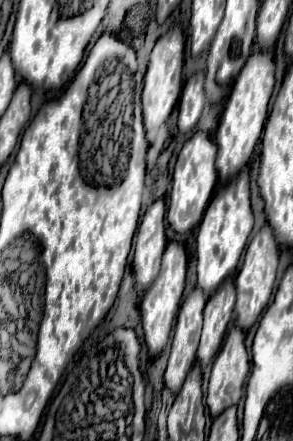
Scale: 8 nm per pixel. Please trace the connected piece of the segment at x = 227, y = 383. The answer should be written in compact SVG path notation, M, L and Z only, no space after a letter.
M233 324L225 336L221 352L217 352L207 386L207 406L211 416L219 416L225 408L239 402L243 384L249 374L249 358L245 350L245 332Z

